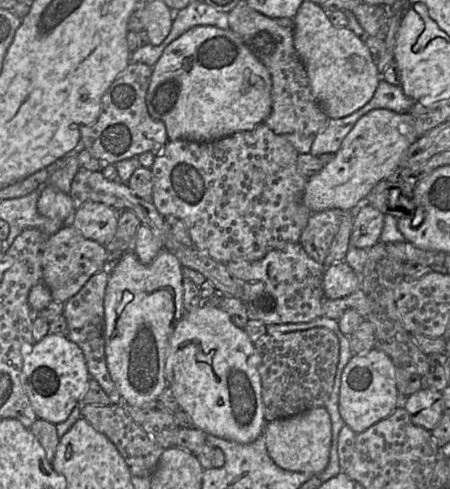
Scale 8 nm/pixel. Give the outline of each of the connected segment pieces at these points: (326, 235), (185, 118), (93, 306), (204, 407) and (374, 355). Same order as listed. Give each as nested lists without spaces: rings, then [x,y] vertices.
[[[327,209],[312,213],[300,236],[300,244],[305,252],[321,265],[324,264],[338,231],[343,213],[345,212],[341,209]]]
[[[199,25],[172,41],[153,66],[146,92],[150,116],[165,124],[168,140],[186,139],[211,142],[231,134],[253,130],[263,123],[272,110],[272,80],[263,63],[230,29]]]
[[[101,270],[86,282],[82,289],[64,303],[63,315],[67,321],[68,339],[76,343],[84,353],[90,377],[93,377],[110,398],[111,403],[122,403],[122,397],[110,377],[105,358],[104,296],[109,271]]]
[[[200,305],[176,324],[169,339],[165,378],[180,409],[191,417],[194,427],[205,434],[241,444],[251,443],[263,434],[266,421],[254,343],[244,329],[233,324],[230,316],[221,308]]]
[[[375,347],[363,354],[353,354],[341,374],[338,408],[344,423],[361,433],[391,415],[397,407],[397,399],[395,367],[391,358]]]

